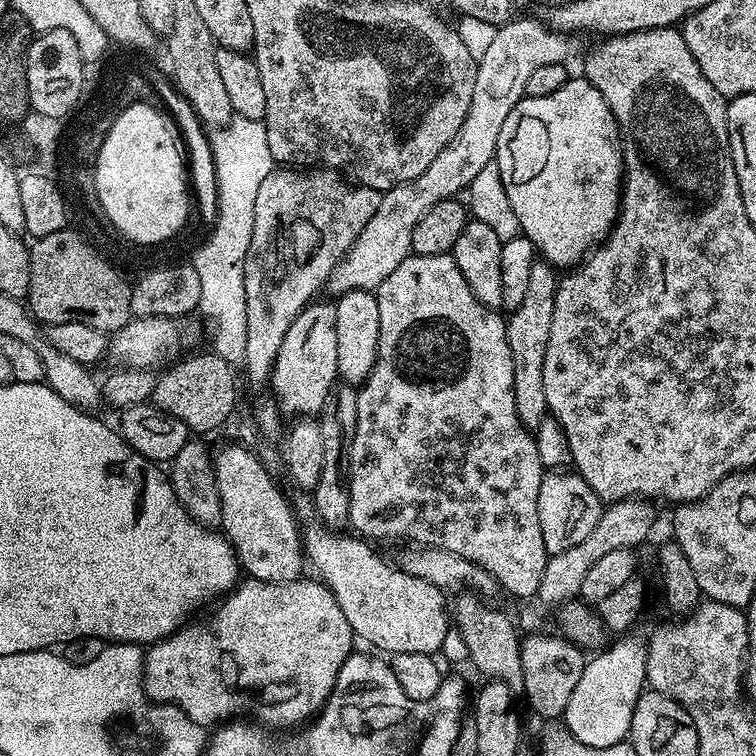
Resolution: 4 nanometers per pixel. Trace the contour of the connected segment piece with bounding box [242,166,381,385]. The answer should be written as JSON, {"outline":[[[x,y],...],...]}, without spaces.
{"outline":[[[276,166],[273,167],[270,174],[266,174],[262,186],[258,186],[258,198],[254,202],[254,234],[250,238],[248,254],[244,259],[248,293],[246,294],[246,358],[242,368],[243,371],[248,371],[250,379],[257,380],[258,383],[264,385],[269,383],[272,367],[278,354],[278,346],[282,346],[282,338],[286,338],[288,325],[294,322],[294,318],[298,318],[301,309],[307,308],[309,304],[313,303],[315,296],[312,295],[319,288],[323,289],[327,285],[330,274],[336,269],[338,262],[344,260],[344,256],[350,250],[350,246],[354,246],[358,234],[362,234],[362,226],[366,226],[366,222],[370,222],[370,218],[374,218],[374,210],[378,210],[380,198],[381,193],[376,192],[372,188],[357,186],[355,183],[345,179],[341,173],[334,172],[332,169],[323,166],[312,166],[307,170],[301,170],[296,166]]]}

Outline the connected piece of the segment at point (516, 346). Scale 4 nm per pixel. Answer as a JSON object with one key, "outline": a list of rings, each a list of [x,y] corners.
{"outline":[[[537,258],[530,266],[526,295],[521,305],[511,309],[506,320],[506,338],[510,346],[510,358],[514,362],[514,406],[518,406],[518,418],[529,430],[535,430],[549,415],[546,390],[542,390],[542,362],[546,362],[546,342],[550,342],[550,326],[554,322],[557,283],[557,269],[547,260]]]}

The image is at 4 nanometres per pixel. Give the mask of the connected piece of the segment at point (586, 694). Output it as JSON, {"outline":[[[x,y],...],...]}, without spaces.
{"outline":[[[633,634],[621,635],[612,646],[595,653],[585,663],[582,675],[570,694],[562,722],[568,732],[586,746],[614,746],[625,743],[632,729],[634,707],[647,683],[647,641]]]}

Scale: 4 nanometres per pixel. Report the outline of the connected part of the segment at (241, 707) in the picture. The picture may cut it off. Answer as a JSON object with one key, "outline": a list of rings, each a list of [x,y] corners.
{"outline":[[[241,579],[211,609],[213,612],[209,616],[201,615],[196,618],[201,620],[193,619],[173,636],[151,645],[144,654],[142,677],[149,701],[173,704],[195,724],[205,726],[228,722],[245,714],[272,730],[307,725],[330,698],[338,670],[342,670],[346,658],[354,651],[354,637],[346,614],[342,614],[342,606],[338,606],[338,598],[334,598],[319,579],[304,579],[288,580],[285,584]]]}

